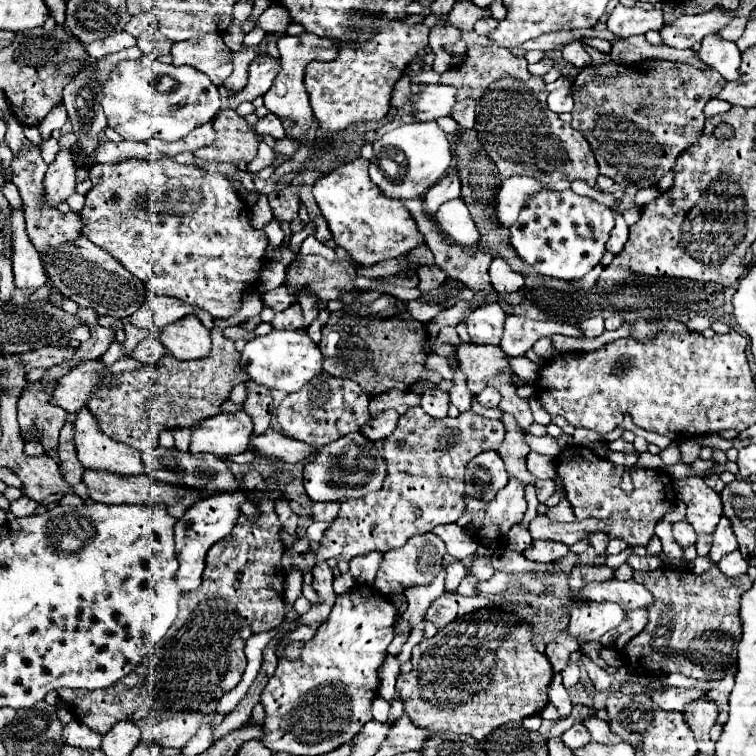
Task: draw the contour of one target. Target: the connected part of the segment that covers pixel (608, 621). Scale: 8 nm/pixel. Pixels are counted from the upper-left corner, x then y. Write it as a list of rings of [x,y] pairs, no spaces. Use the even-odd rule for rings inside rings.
[[[584,602],[570,608],[568,634],[592,642],[604,636],[608,630],[616,628],[622,620],[624,620],[624,610],[612,602],[606,604]]]

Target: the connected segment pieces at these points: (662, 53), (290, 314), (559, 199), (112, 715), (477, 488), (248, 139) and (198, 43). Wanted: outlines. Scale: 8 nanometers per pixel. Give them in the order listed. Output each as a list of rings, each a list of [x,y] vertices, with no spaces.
[[[630,36],[630,38],[616,38],[612,44],[612,60],[620,64],[644,60],[644,58],[660,58],[660,60],[674,60],[674,62],[686,62],[696,68],[704,68],[704,64],[698,62],[694,50],[674,50],[670,46],[654,46],[644,36]]]
[[[294,302],[288,310],[276,312],[276,316],[270,322],[276,330],[300,330],[302,328],[302,310],[300,304]]]
[[[542,190],[526,202],[516,224],[510,226],[510,244],[538,274],[560,280],[578,280],[604,256],[604,244],[610,238],[612,226],[614,212],[596,200],[578,196],[572,190]]]
[[[256,500],[254,504],[260,516],[246,518],[242,514],[236,526],[232,528],[232,540],[216,542],[208,550],[202,586],[194,592],[182,594],[180,612],[174,626],[162,638],[162,642],[154,646],[152,654],[148,654],[148,658],[144,658],[144,662],[140,662],[140,666],[132,670],[132,674],[124,676],[120,682],[102,690],[72,690],[72,688],[58,690],[60,700],[64,700],[74,710],[74,716],[80,722],[84,722],[90,730],[106,734],[116,722],[120,720],[138,722],[146,718],[152,710],[186,710],[192,704],[208,704],[220,700],[226,692],[238,686],[246,668],[244,640],[238,634],[240,628],[250,626],[252,634],[268,632],[276,628],[284,618],[284,570],[278,564],[278,556],[272,556],[272,554],[284,554],[284,544],[280,542],[282,526],[280,520],[276,518],[272,500]]]
[[[482,452],[466,466],[466,494],[476,496],[482,502],[496,498],[496,492],[508,484],[508,474],[502,458],[496,452]]]
[[[224,110],[212,124],[216,138],[210,146],[196,150],[196,158],[210,162],[230,162],[236,166],[240,162],[250,164],[256,158],[260,138],[242,116],[238,116],[234,110]]]
[[[208,32],[196,40],[184,40],[172,46],[174,66],[192,66],[204,72],[216,86],[222,86],[232,74],[230,58],[232,52],[226,48],[218,32]]]

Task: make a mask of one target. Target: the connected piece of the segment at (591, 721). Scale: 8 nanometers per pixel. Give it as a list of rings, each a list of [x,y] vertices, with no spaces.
[[[588,716],[584,722],[582,722],[584,726],[586,726],[586,730],[592,734],[592,740],[596,740],[596,742],[620,742],[620,736],[616,736],[616,734],[612,734],[610,730],[608,730],[608,722],[606,720],[600,720],[598,716]]]

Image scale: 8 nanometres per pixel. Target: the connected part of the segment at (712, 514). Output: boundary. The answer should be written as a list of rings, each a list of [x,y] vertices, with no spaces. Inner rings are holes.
[[[686,476],[674,482],[678,500],[686,504],[686,518],[694,526],[696,534],[712,534],[720,516],[722,500],[720,494],[706,486],[700,476]]]

